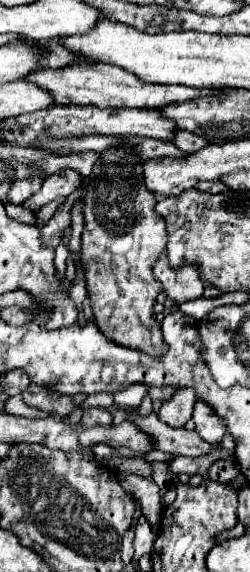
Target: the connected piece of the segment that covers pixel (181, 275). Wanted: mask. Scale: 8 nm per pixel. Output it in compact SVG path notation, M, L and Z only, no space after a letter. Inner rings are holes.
M162 254L154 264L154 278L162 284L166 298L176 304L196 300L204 292L204 284L198 276L198 266L182 266L180 270L172 270L166 254Z

